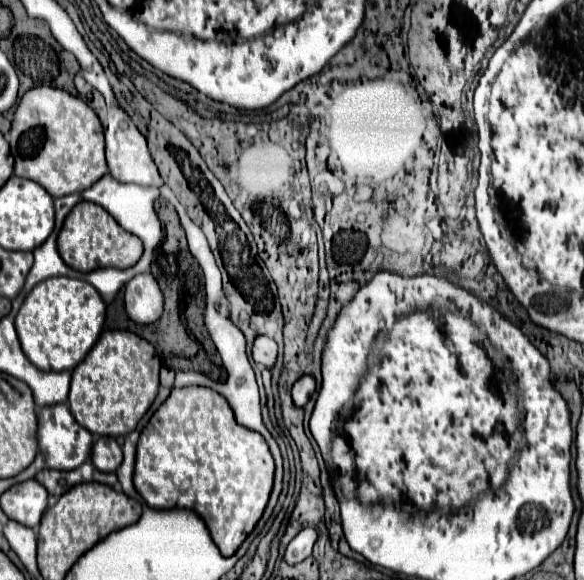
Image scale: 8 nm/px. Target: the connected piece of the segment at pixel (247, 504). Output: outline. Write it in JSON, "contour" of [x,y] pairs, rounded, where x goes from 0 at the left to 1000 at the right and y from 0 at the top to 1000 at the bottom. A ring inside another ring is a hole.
{"contour":[[[301,648],[298,659],[298,669],[293,671],[291,684],[274,698],[274,705],[260,716],[253,736],[243,743],[240,750],[240,760],[236,760],[236,781],[233,781],[233,812],[229,812],[229,836],[233,836],[233,847],[243,853],[243,860],[264,874],[264,878],[298,878],[298,874],[308,874],[308,878],[336,878],[356,902],[356,912],[363,919],[363,929],[366,936],[373,940],[377,953],[384,960],[397,960],[404,953],[404,947],[418,936],[418,929],[432,919],[432,912],[438,909],[438,902],[445,898],[455,871],[459,871],[459,860],[462,860],[462,850],[466,850],[466,840],[469,840],[469,791],[466,791],[466,781],[459,774],[459,764],[455,757],[445,750],[445,747],[435,747],[421,736],[411,736],[401,722],[401,712],[390,698],[390,691],[373,681],[370,674],[356,671],[356,667],[346,667],[342,664],[322,664],[322,667],[301,667]]]}

